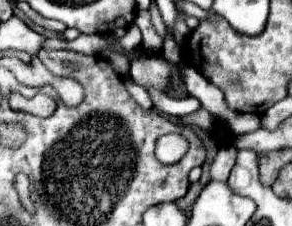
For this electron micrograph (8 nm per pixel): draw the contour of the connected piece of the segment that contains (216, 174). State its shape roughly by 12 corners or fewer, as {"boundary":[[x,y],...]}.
{"boundary":[[219,147],[211,163],[211,181],[227,181],[237,149]]}

